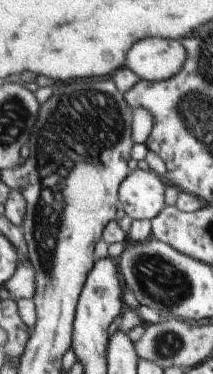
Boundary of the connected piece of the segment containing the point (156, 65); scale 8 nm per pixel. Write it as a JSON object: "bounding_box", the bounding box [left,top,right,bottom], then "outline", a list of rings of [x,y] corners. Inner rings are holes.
{"bounding_box":[126,39,188,81],"outline":[[[143,39],[129,51],[126,66],[143,80],[163,81],[175,77],[186,64],[188,53],[175,39]]]}

